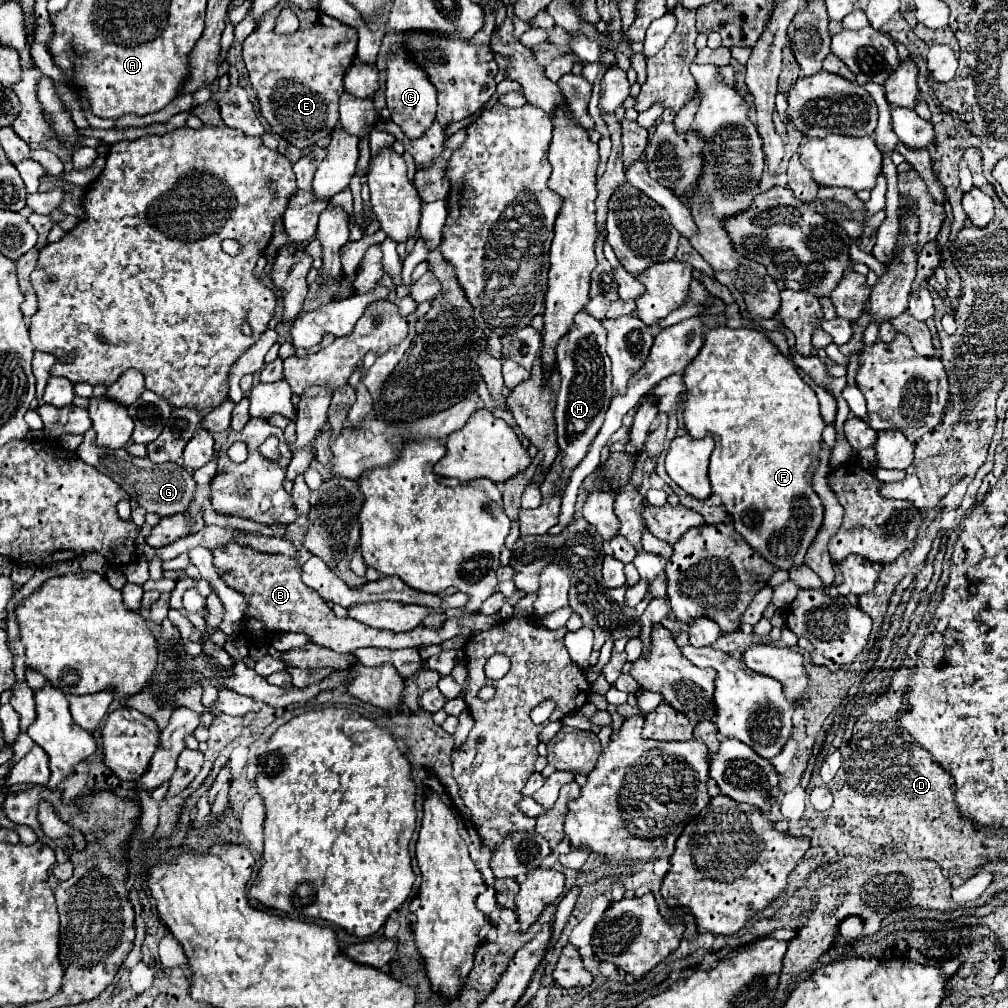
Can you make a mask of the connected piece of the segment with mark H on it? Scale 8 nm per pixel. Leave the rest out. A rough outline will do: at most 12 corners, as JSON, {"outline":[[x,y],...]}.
{"outline":[[584,311],[556,347],[566,485],[614,395],[606,333]]}

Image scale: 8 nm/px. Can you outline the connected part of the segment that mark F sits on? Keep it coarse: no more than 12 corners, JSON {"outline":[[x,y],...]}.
{"outline":[[712,329],[684,427],[774,567],[824,517],[816,393],[760,331]]}

